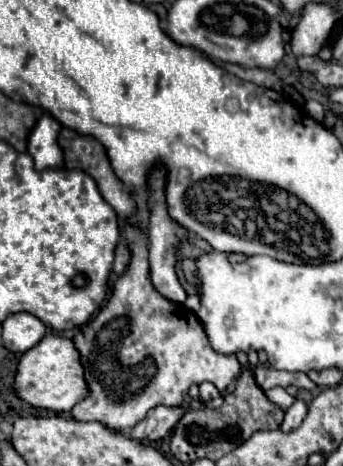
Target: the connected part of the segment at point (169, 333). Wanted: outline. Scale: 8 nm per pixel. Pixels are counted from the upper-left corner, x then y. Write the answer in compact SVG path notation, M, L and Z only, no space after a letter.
M125 227L125 237L129 237L129 245L133 249L131 265L113 283L107 305L87 325L83 325L79 333L73 337L73 343L81 355L81 365L85 369L87 397L71 409L71 417L77 421L103 423L107 429L117 431L117 433L133 429L147 415L147 411L151 411L157 405L181 407L187 401L187 391L191 385L209 381L219 391L225 391L227 385L231 385L241 373L241 367L233 355L219 355L213 351L193 311L189 311L185 305L179 305L161 297L153 289L149 281L145 237L137 229L131 229L131 227Z

